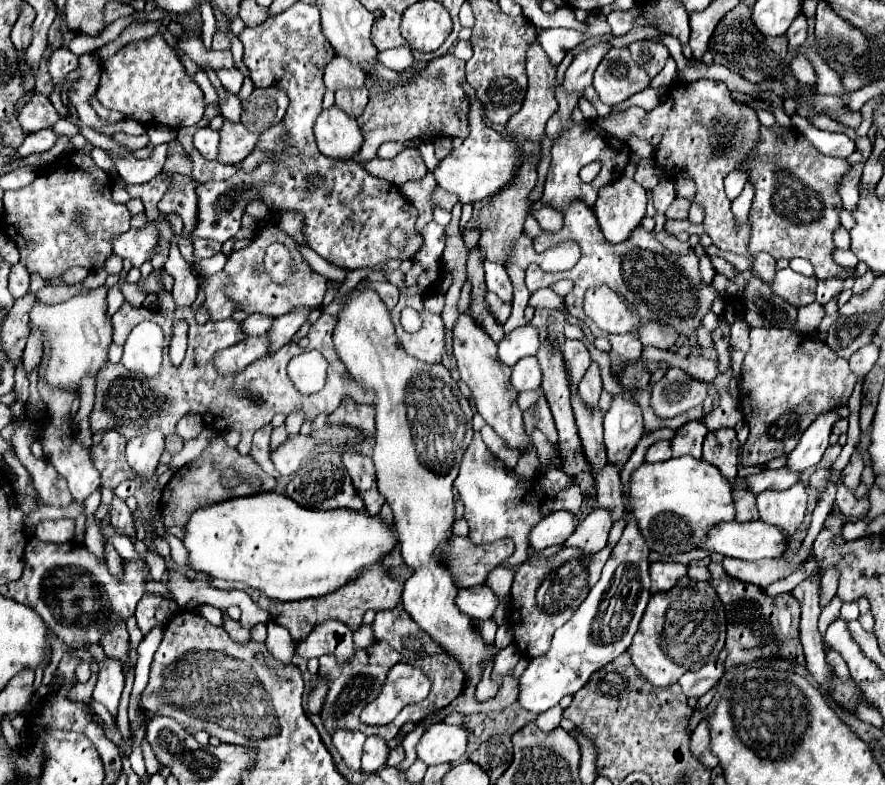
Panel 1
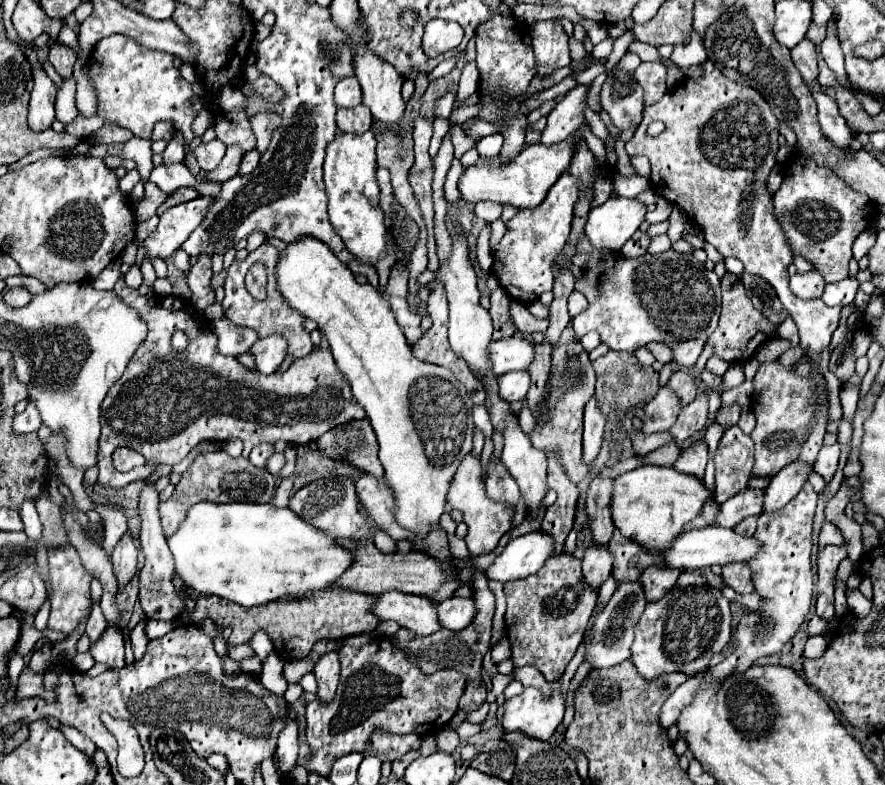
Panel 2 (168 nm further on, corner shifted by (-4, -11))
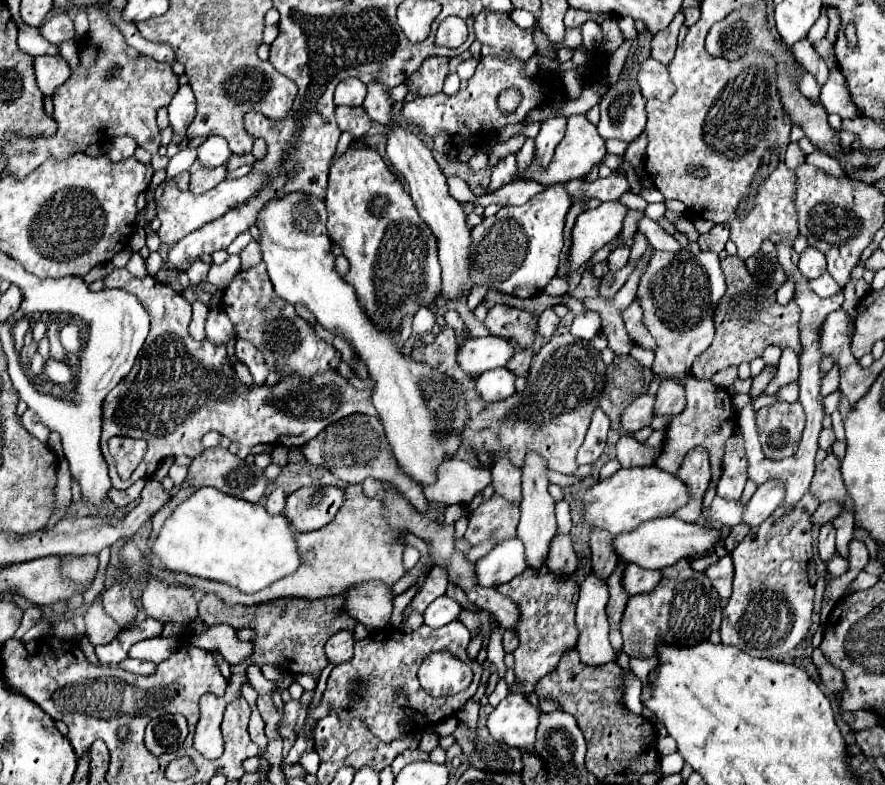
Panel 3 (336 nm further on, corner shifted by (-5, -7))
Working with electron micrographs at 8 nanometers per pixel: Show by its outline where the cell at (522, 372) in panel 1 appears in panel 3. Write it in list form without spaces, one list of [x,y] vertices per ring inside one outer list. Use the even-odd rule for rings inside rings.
[[[494,368],[476,378],[476,390],[486,402],[496,402],[512,396],[516,392],[514,388],[516,374],[508,368]]]

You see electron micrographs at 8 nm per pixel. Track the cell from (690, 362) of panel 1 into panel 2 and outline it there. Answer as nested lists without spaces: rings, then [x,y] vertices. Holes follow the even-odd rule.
[[[687,370],[673,372],[667,386],[677,394],[681,406],[687,406],[697,396],[697,384],[695,384],[695,380],[691,378],[691,374]]]

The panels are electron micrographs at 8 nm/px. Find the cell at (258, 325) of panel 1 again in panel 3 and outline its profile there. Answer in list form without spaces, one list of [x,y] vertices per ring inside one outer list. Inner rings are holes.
[[[212,308],[208,312],[206,320],[206,338],[212,344],[228,344],[230,340],[236,340],[236,330],[232,328],[232,322],[220,308]]]

